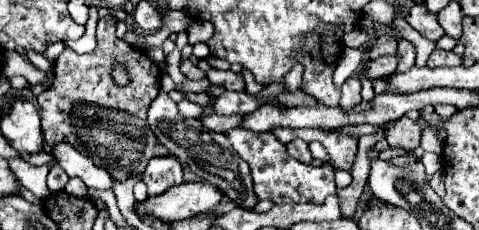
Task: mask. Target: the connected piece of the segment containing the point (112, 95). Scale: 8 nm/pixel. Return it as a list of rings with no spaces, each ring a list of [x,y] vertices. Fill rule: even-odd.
[[[108,18],[98,20],[96,42],[96,48],[90,54],[80,56],[74,54],[70,48],[64,48],[64,52],[56,58],[54,84],[48,92],[42,92],[38,96],[42,130],[50,146],[68,142],[78,152],[92,158],[96,166],[108,170],[114,180],[124,182],[132,174],[140,174],[150,158],[170,156],[170,150],[166,150],[156,140],[156,136],[152,136],[146,120],[152,92],[156,96],[156,92],[160,90],[160,68],[144,52],[136,52],[130,44],[118,40],[116,26],[112,26],[112,22],[108,24]],[[114,62],[126,64],[132,84],[120,88],[112,82],[110,70]]]

